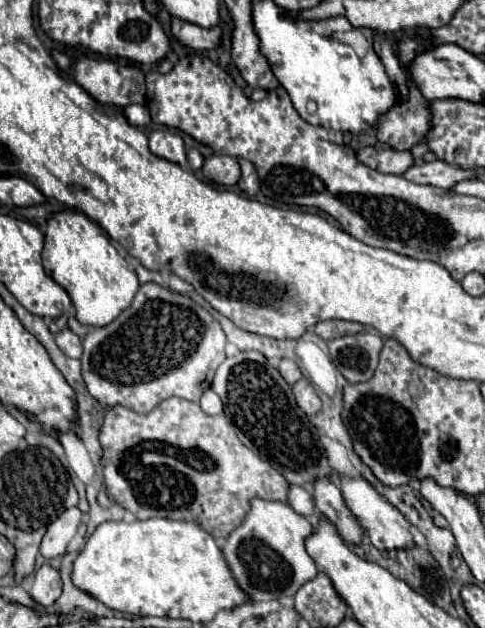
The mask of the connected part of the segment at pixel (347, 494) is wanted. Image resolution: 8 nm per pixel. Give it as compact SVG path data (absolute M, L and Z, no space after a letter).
M339 475L339 479L341 479L341 493L345 499L345 505L357 517L365 535L371 539L371 543L377 549L381 551L383 549L405 549L405 547L415 545L409 533L409 521L401 515L399 509L395 509L385 497L381 497L369 481L365 481L363 477L345 477L345 475Z

